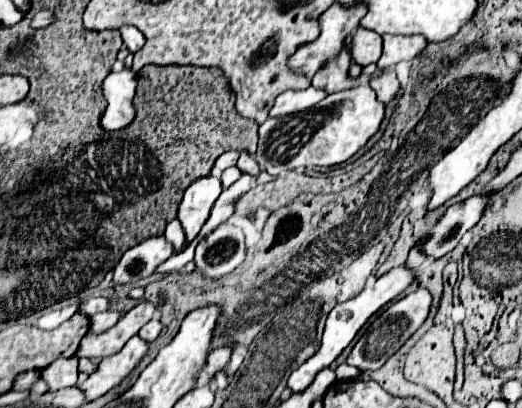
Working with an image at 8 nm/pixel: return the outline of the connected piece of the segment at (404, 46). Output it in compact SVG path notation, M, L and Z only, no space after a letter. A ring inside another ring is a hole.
M383 35L383 55L377 61L377 67L387 69L397 65L399 61L413 61L425 49L425 45L427 41L421 35Z

